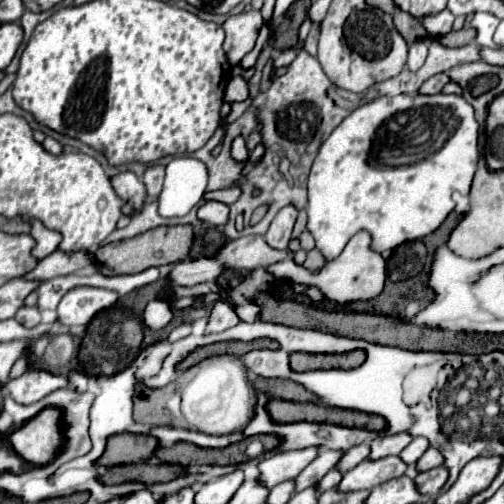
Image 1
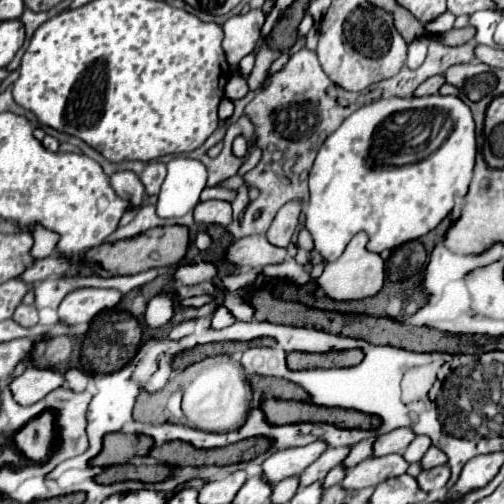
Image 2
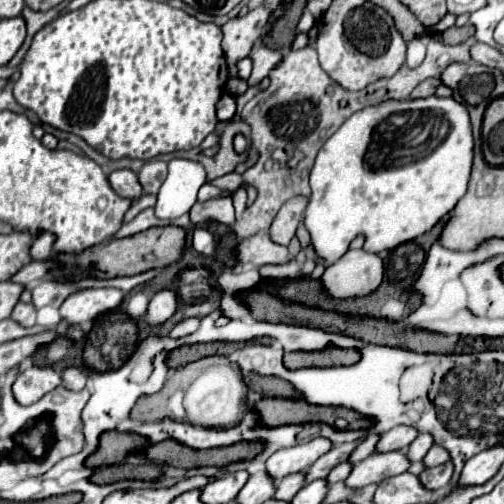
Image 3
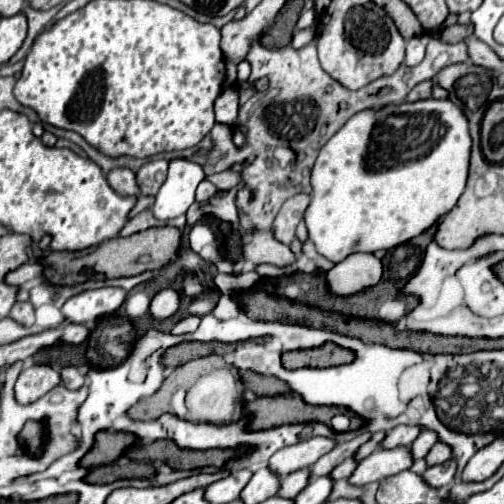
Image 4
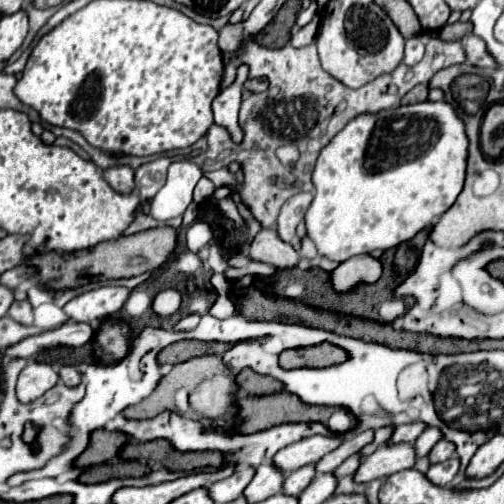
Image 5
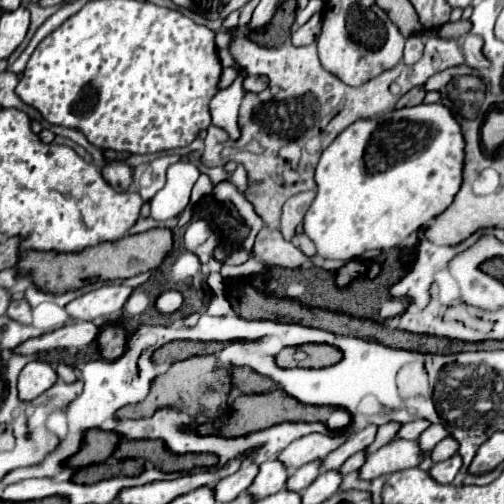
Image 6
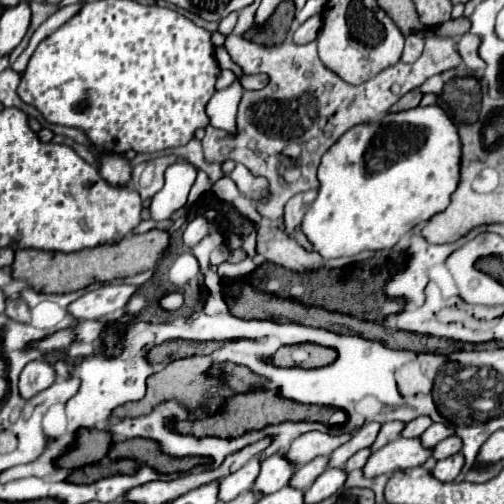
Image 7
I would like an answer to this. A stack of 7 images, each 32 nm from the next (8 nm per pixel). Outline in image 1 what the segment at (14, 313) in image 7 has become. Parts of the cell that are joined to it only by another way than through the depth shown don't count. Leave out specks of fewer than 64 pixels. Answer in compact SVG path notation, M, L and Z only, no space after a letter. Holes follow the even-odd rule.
M22 306L20 312L16 314L16 320L20 320L20 324L24 324L26 328L34 328L34 326L40 324L40 310Z

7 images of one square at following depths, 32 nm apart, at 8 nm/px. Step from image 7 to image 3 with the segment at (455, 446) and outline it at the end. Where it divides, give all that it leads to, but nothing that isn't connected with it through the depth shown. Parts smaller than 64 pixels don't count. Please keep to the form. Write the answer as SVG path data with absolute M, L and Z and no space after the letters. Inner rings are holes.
M432 446L430 450L428 450L428 454L424 456L424 466L426 468L432 468L432 466L440 466L440 464L446 464L450 460L450 456L448 456L448 452L444 452L444 448L440 448L440 446Z

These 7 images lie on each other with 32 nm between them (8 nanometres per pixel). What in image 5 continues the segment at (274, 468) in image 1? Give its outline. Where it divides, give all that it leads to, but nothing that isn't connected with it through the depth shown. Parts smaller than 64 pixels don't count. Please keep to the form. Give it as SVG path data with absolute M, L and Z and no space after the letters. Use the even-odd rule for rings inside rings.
M308 436L296 444L290 444L282 450L278 450L272 458L272 464L276 468L280 468L284 474L288 474L302 466L316 464L316 460L326 456L338 444L340 444L340 440L336 436Z

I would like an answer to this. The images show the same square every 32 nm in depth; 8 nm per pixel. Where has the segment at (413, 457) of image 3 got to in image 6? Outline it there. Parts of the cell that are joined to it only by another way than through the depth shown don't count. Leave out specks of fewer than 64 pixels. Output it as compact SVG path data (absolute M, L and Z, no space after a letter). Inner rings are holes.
M440 424L428 426L428 428L422 432L422 436L418 438L418 446L420 446L422 454L430 454L432 448L434 448L440 440L444 440L446 436L448 436L448 432L444 432L444 428L440 428Z

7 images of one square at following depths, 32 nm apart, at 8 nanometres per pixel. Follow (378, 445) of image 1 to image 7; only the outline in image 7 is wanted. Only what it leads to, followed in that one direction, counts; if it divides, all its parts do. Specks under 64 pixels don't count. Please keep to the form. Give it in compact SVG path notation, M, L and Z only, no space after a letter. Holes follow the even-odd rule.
M420 416L420 418L412 420L412 422L408 422L400 436L404 436L404 438L418 438L430 424L432 424L432 420L428 420L428 416Z

